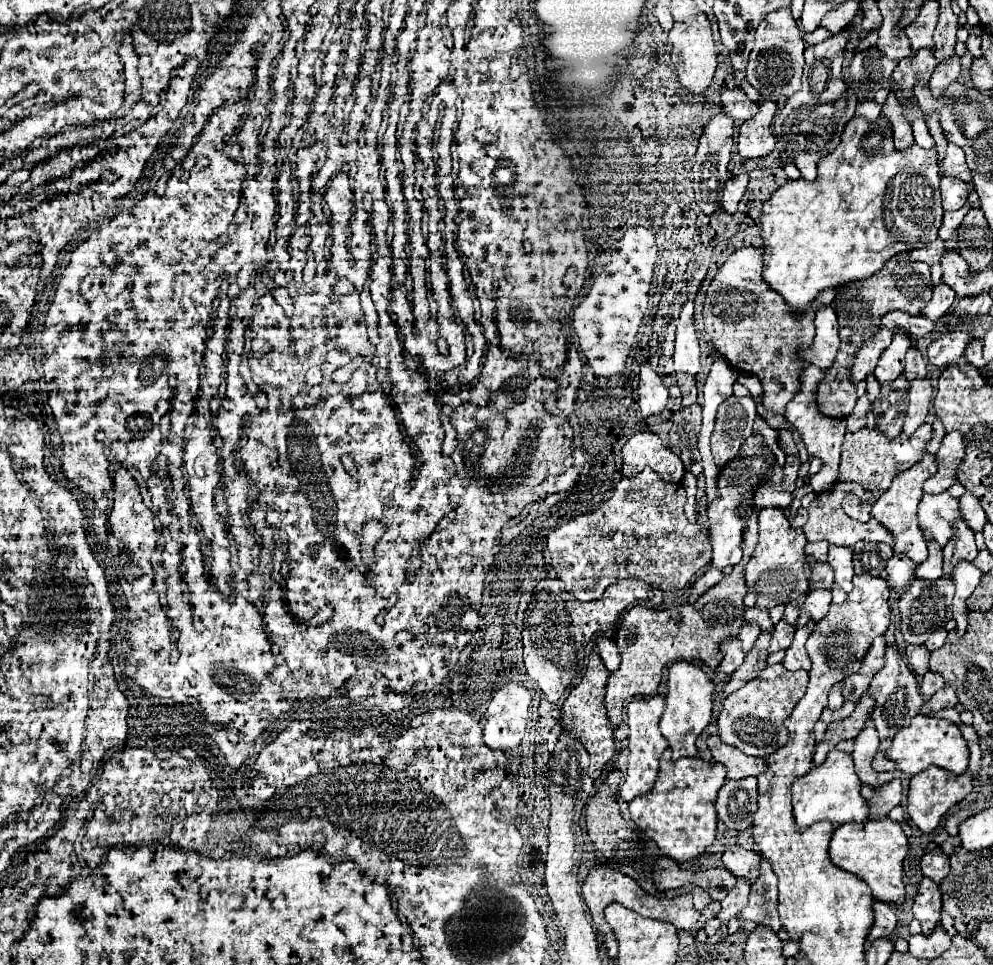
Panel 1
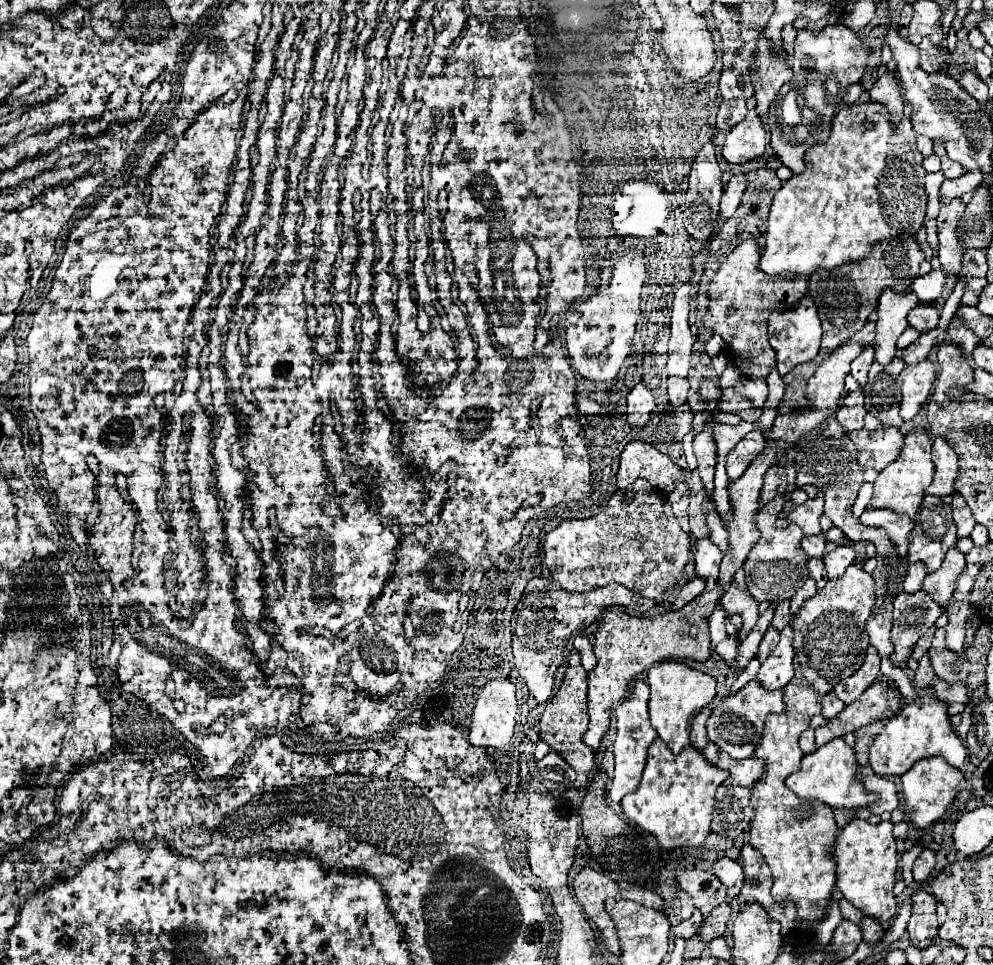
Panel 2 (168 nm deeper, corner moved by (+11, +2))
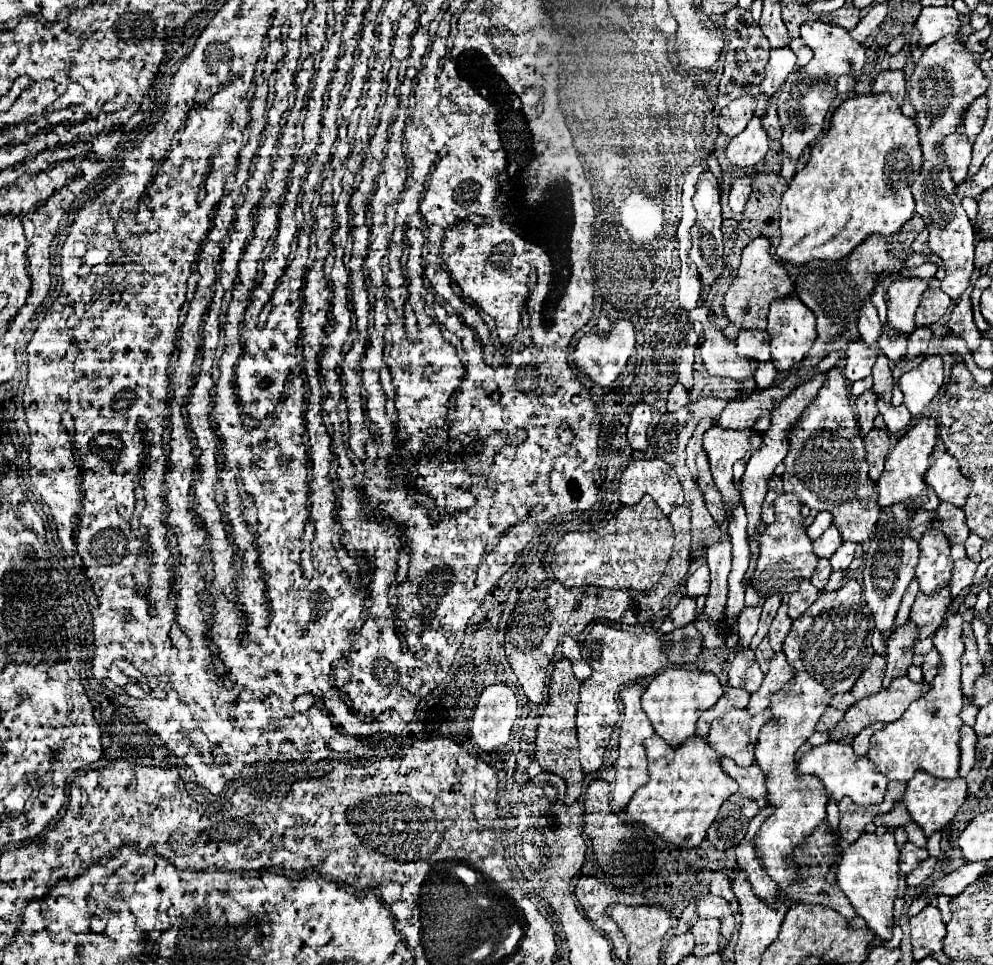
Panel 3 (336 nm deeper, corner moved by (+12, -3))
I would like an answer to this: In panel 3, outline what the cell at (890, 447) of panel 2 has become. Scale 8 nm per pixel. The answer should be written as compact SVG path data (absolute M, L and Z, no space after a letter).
M872 429L864 437L864 447L866 447L866 461L870 465L870 479L878 481L884 471L884 461L890 453L888 431L886 429Z

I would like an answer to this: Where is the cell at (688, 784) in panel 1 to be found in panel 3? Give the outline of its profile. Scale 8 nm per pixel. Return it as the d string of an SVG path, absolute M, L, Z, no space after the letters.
M652 735L646 739L646 755L650 779L634 793L626 807L626 815L632 821L648 825L666 843L678 847L700 845L708 827L714 823L720 805L736 793L736 781L720 769L718 753L700 737L690 737L678 749L672 749L664 739Z

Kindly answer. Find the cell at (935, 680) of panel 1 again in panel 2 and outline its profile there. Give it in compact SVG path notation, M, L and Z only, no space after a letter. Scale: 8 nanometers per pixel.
M925 654L925 656L919 660L919 668L917 668L917 672L915 672L915 686L917 686L919 690L925 690L925 688L929 688L929 686L933 684L933 680L935 680L935 672L933 672L933 666L931 666L929 656Z

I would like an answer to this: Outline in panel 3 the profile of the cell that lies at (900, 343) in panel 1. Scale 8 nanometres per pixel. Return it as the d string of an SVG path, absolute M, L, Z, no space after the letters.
M908 279L894 281L888 287L888 321L886 327L896 329L898 333L910 335L916 329L916 309L920 305L920 297L928 287L926 279Z

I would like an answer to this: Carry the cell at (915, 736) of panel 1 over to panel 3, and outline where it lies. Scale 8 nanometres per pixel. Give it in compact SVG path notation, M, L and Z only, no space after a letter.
M950 615L946 617L946 627L938 627L934 637L934 647L940 653L938 675L934 677L930 691L910 703L904 715L884 725L884 729L876 731L870 739L868 757L874 763L874 769L888 777L888 781L910 781L918 769L928 771L940 779L956 779L960 769L960 727L964 725L960 719L960 709L964 707L962 689L960 689L960 655L964 651L962 643L962 617Z

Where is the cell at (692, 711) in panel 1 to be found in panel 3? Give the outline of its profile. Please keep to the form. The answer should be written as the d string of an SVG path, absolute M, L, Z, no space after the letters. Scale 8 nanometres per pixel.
M670 667L670 669L658 673L648 683L648 687L642 695L642 709L648 715L648 719L652 721L656 735L660 735L670 747L678 747L694 735L700 713L710 709L722 697L722 693L724 691L714 673Z

